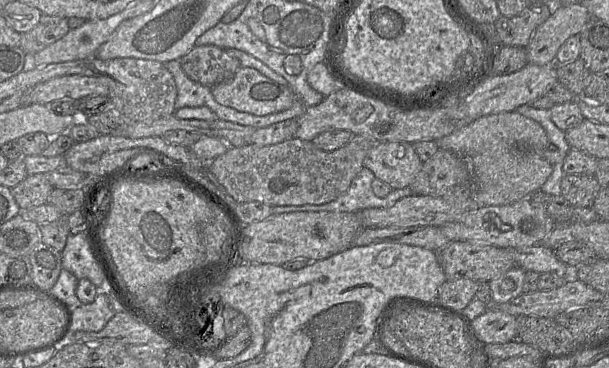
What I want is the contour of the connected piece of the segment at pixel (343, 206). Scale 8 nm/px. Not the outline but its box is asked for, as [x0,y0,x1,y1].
[273,167,413,214]

